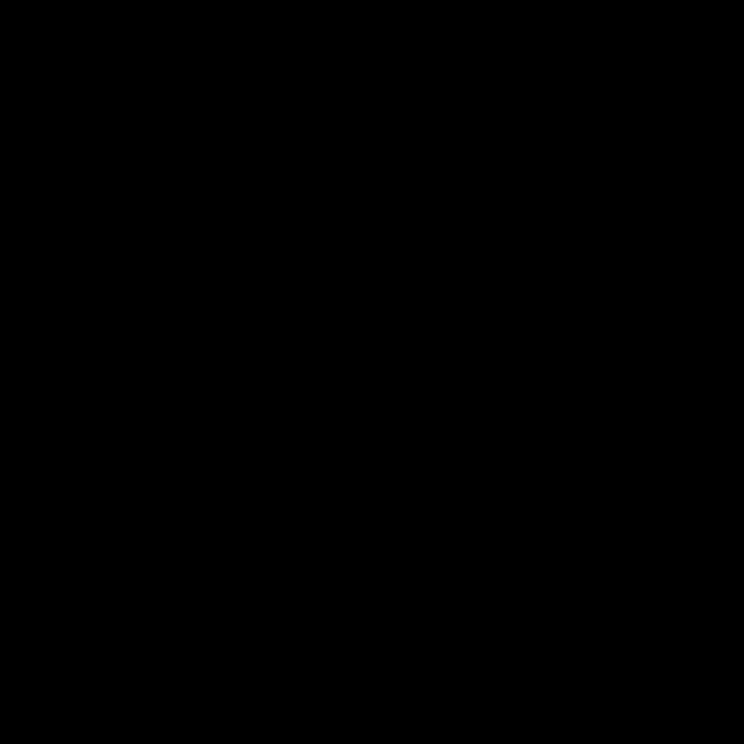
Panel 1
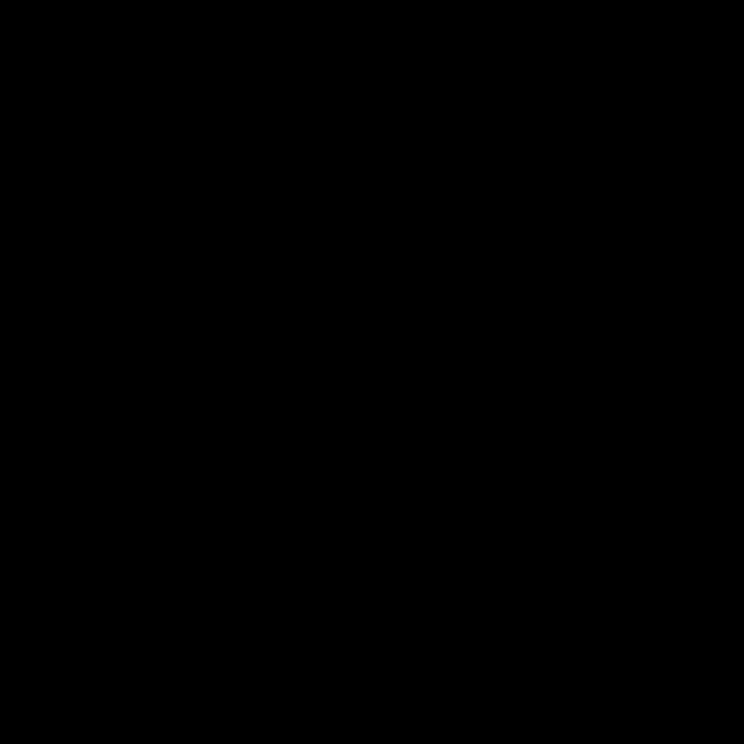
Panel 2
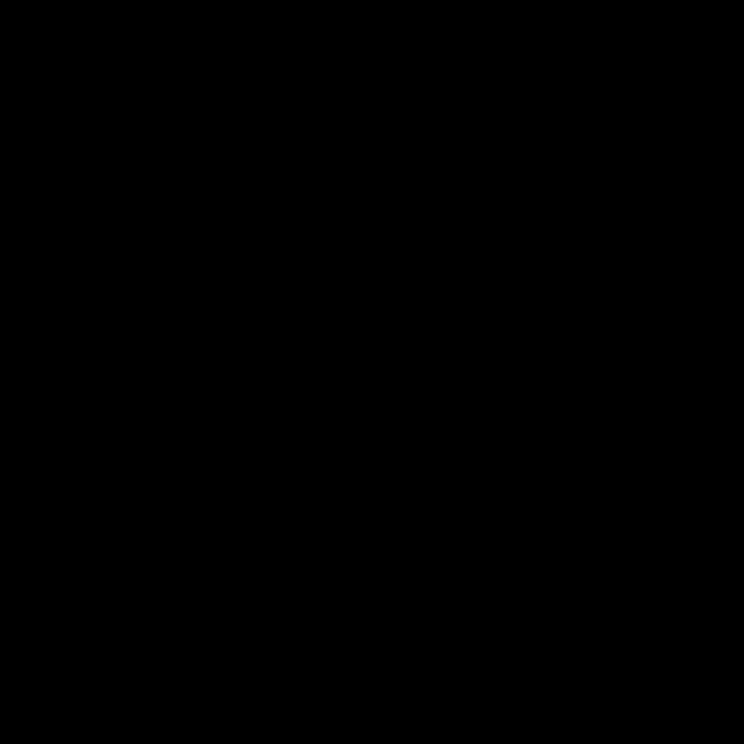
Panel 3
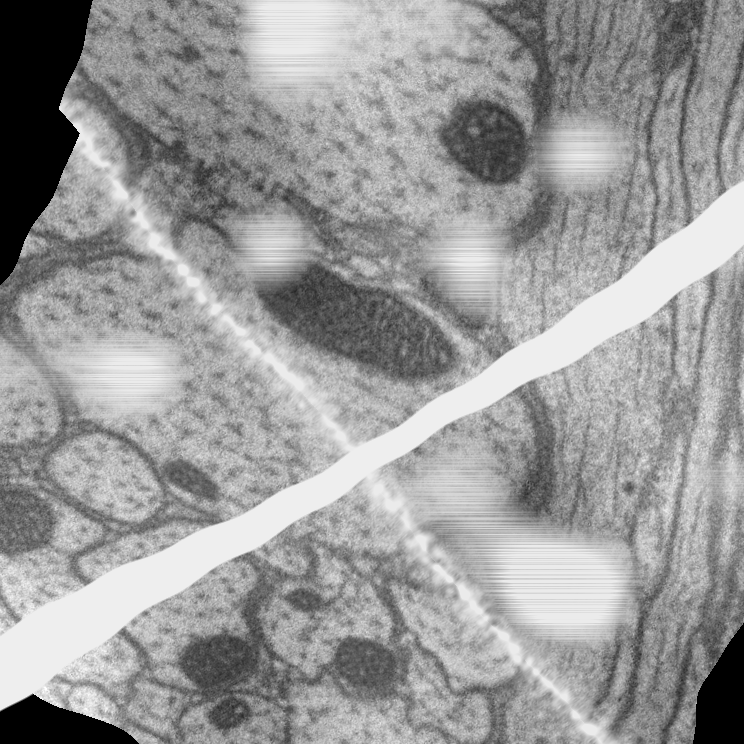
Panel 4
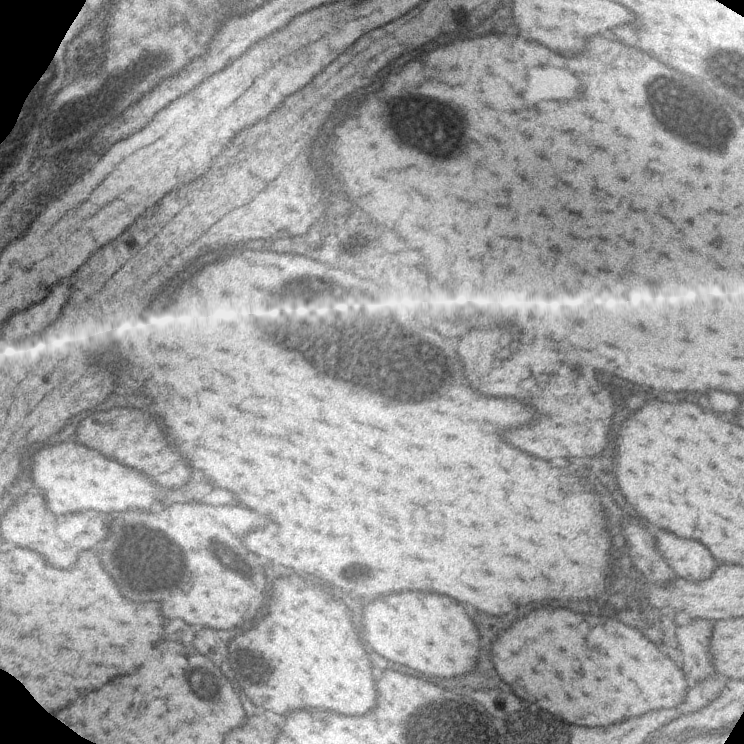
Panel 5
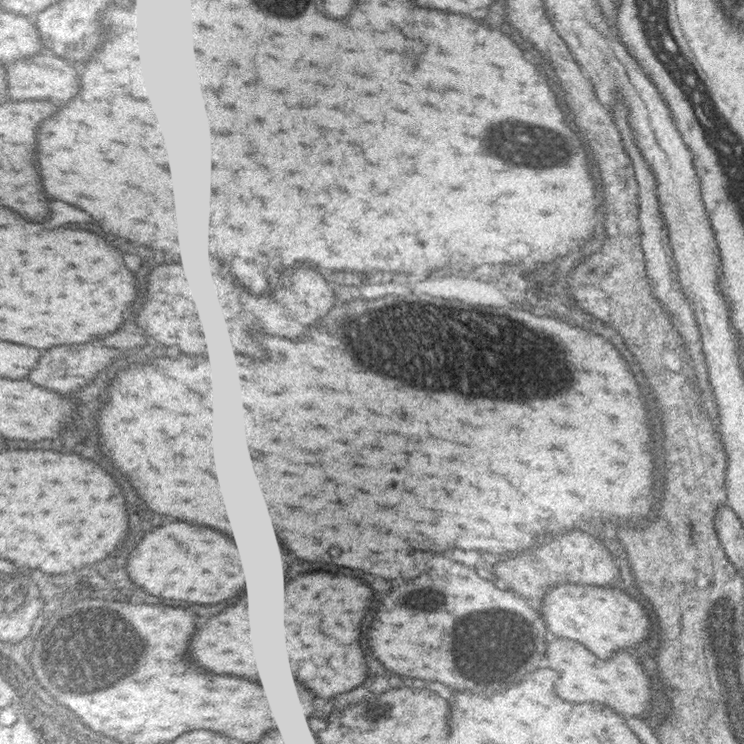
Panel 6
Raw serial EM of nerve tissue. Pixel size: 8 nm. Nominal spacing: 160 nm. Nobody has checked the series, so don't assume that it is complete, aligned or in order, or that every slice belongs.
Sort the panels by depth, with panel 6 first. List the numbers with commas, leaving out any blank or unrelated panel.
6, 5, 4

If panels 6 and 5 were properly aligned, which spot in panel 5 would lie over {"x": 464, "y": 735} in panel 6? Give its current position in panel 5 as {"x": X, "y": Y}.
{"x": 102, "y": 646}

